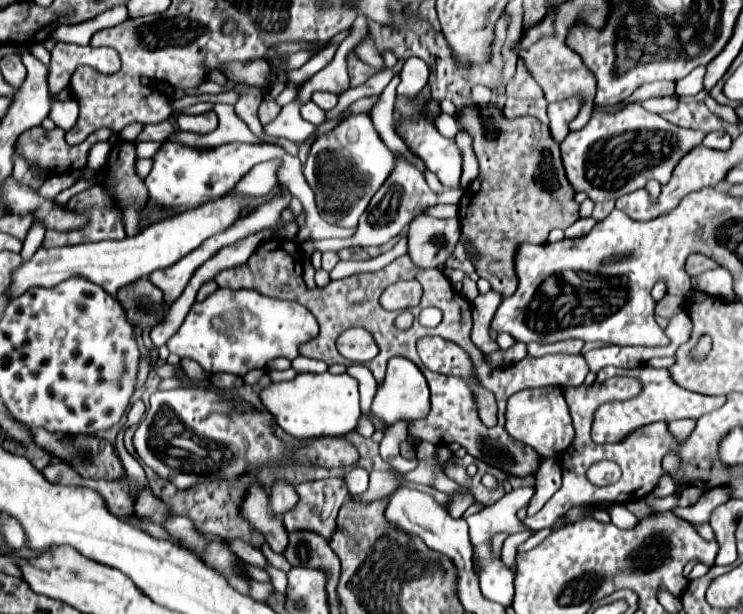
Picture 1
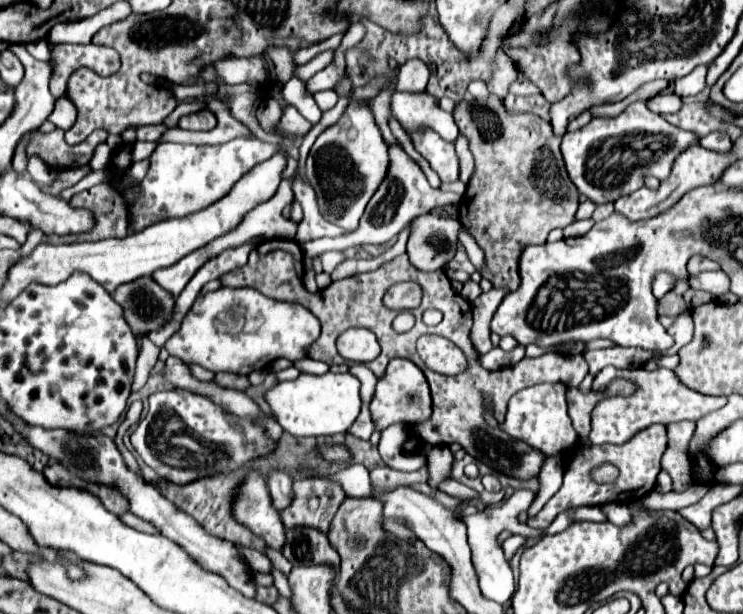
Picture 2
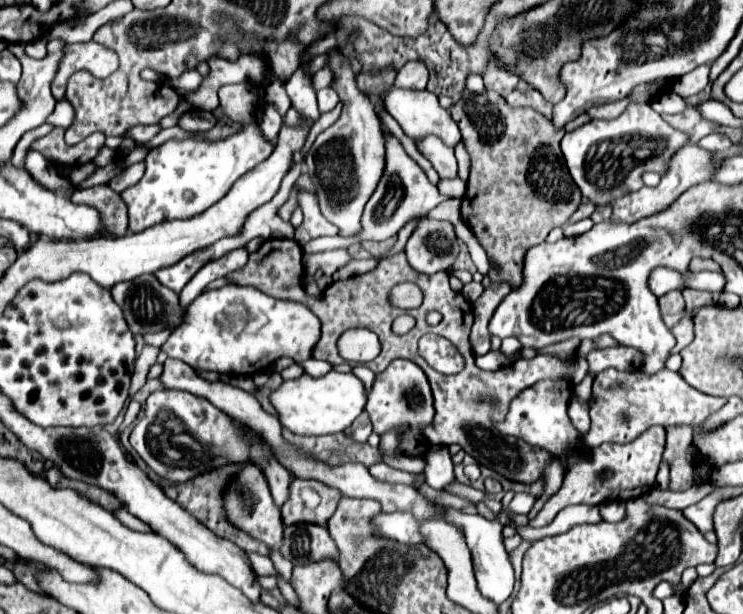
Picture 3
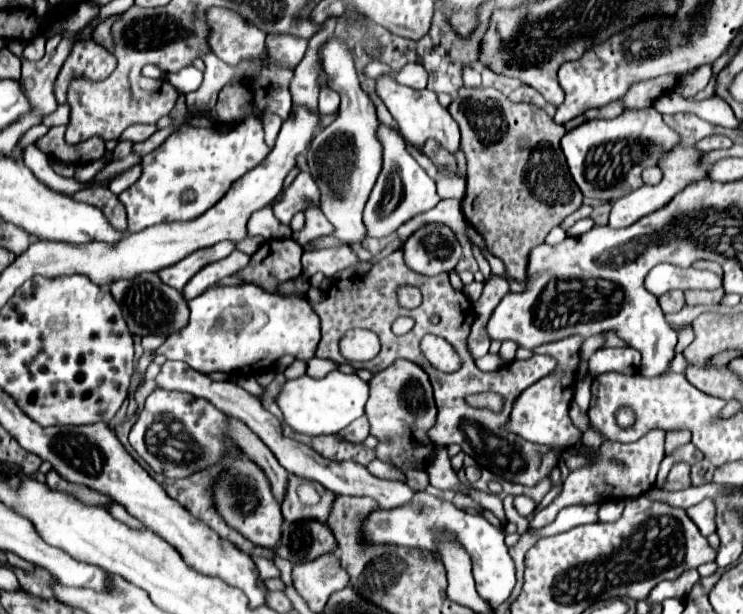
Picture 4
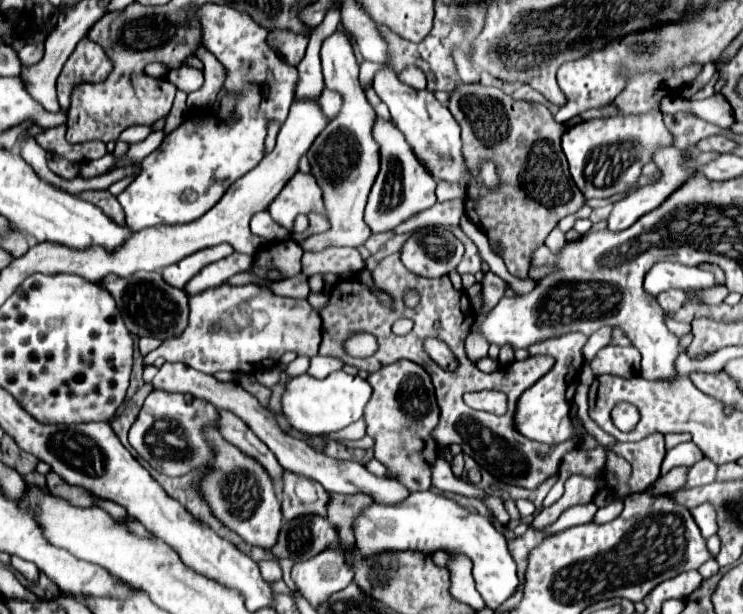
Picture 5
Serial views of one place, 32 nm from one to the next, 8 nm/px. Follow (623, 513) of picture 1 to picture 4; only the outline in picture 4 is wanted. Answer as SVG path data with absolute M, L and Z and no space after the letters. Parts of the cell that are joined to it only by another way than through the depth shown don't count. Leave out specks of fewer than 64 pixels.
M608 500L600 504L600 522L616 522L624 512L624 500Z

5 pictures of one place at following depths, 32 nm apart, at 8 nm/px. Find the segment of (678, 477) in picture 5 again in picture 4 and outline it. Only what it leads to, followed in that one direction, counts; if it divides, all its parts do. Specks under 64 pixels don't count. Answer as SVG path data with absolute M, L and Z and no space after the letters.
M679 462L675 464L668 474L664 490L682 490L690 487L690 464Z

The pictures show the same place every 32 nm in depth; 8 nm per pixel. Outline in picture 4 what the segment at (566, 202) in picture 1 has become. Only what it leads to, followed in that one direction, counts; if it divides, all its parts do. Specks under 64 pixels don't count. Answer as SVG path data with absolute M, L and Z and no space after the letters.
M462 88L448 110L460 126L462 150L468 158L468 186L462 202L464 220L484 238L488 252L504 262L508 278L524 282L528 252L542 244L548 232L554 226L560 226L564 218L576 212L582 204L582 192L576 188L568 172L566 158L560 148L560 138L566 130L564 126L556 126L544 110L530 104L514 104L494 88Z

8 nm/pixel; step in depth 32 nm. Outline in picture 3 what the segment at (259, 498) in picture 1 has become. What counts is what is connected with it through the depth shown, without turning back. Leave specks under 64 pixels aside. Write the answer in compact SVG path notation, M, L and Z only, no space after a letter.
M246 466L228 486L228 492L224 494L226 500L226 514L232 520L232 524L236 524L238 528L246 530L250 536L262 540L270 550L278 550L282 544L282 518L280 518L280 508L274 504L268 482L264 478L264 474L256 468L256 466Z

